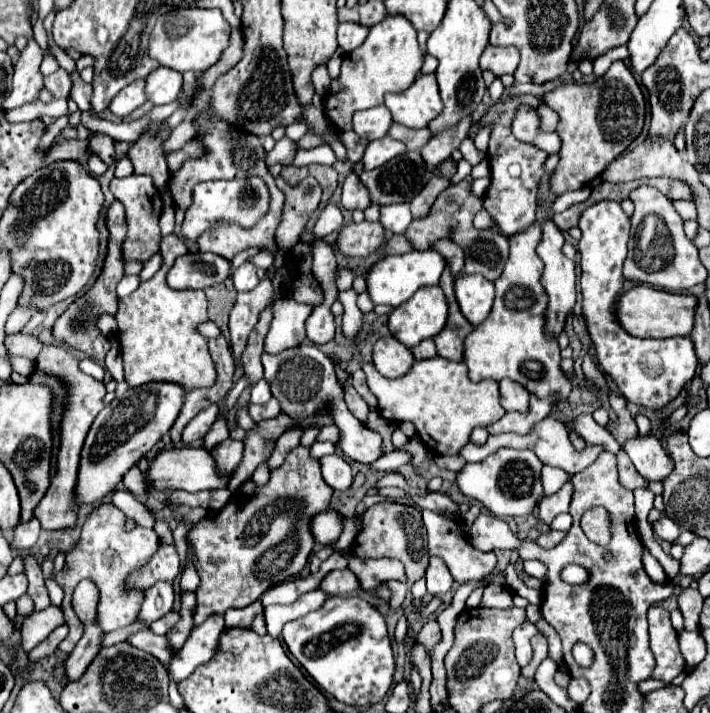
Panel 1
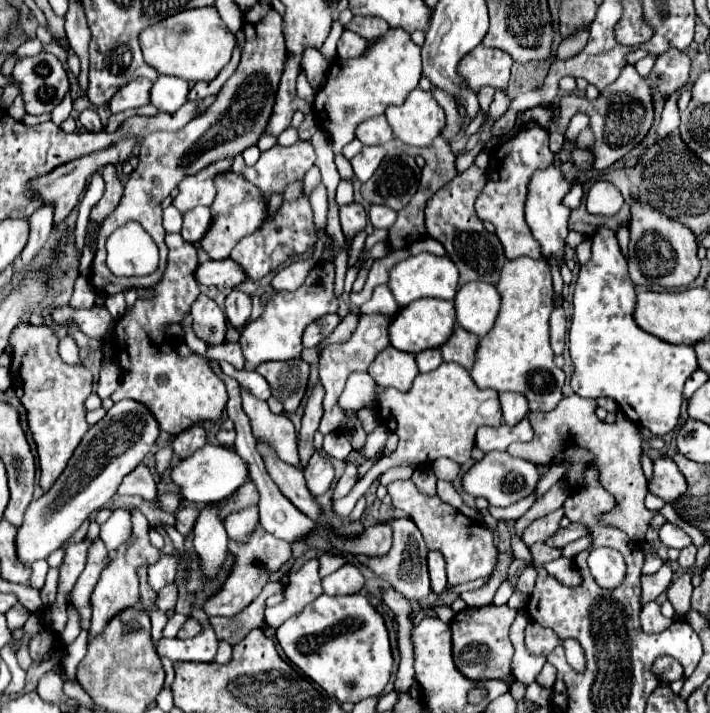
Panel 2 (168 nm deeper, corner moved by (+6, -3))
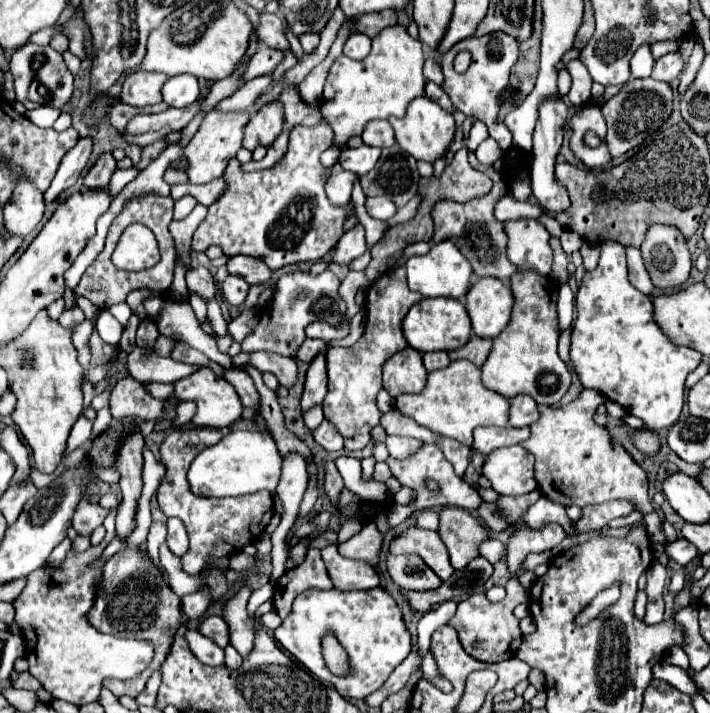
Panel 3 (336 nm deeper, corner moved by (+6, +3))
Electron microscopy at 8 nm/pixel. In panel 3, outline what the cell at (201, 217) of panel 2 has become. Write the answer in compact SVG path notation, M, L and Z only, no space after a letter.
M321 121L317 127L311 127L311 129L295 127L291 131L287 153L271 169L243 171L241 163L233 157L225 169L225 175L223 175L225 191L209 207L205 221L201 221L201 225L197 227L197 231L193 235L191 247L195 251L205 251L207 245L221 245L221 249L227 257L233 257L233 255L257 257L257 259L265 261L265 265L269 265L269 269L279 269L283 265L299 263L299 261L321 259L331 247L337 245L339 237L343 235L343 221L349 215L353 215L353 203L347 203L343 207L333 207L327 201L327 195L323 189L325 181L321 179L323 165L319 163L319 155L327 147L331 147L331 143L333 143L333 131L325 121Z

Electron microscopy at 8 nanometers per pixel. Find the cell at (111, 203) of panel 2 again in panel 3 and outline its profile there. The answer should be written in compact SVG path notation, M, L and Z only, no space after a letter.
M105 153L97 159L97 163L89 169L89 173L83 177L83 185L89 189L105 189L111 181L111 175L115 173L117 163L111 153Z

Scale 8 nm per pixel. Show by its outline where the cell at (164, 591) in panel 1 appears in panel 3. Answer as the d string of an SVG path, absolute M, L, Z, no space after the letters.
M167 519L167 545L173 555L181 557L187 553L187 531L179 519Z

